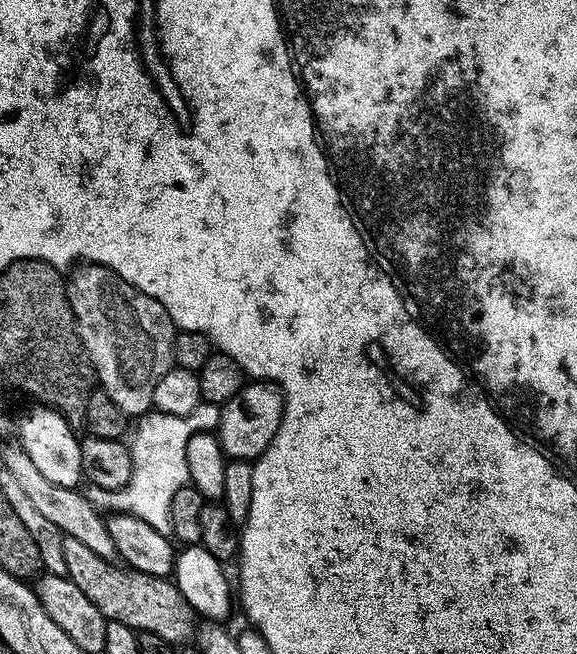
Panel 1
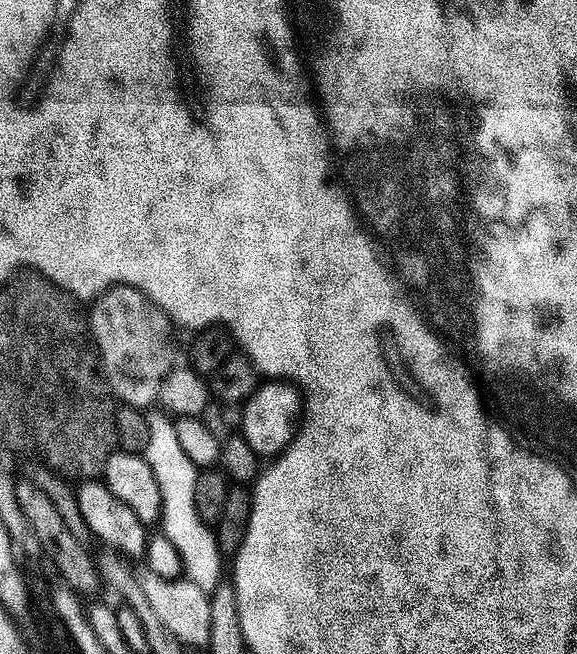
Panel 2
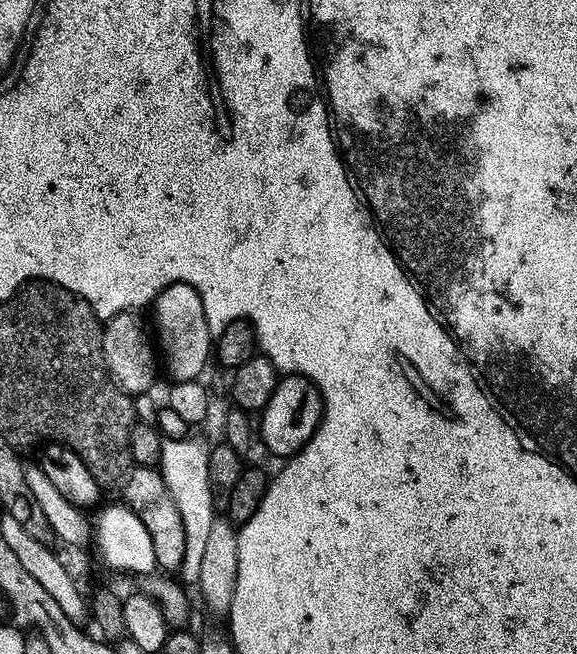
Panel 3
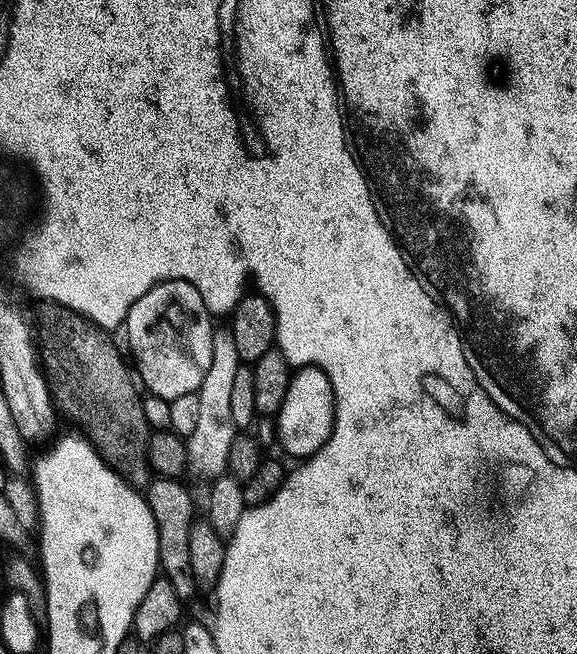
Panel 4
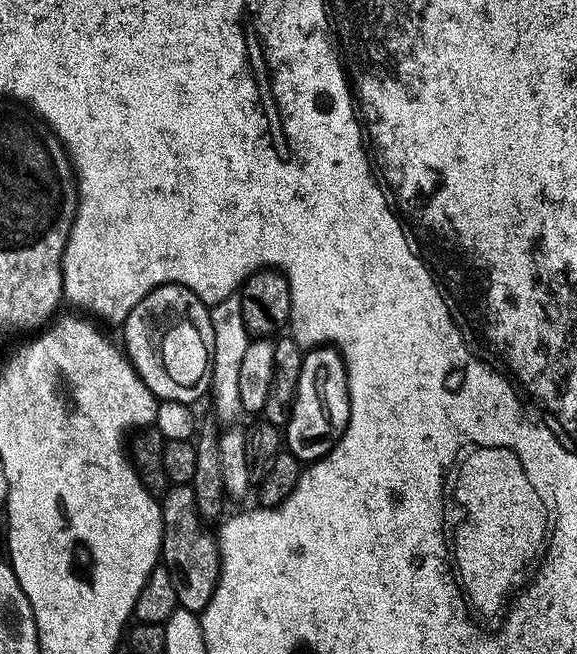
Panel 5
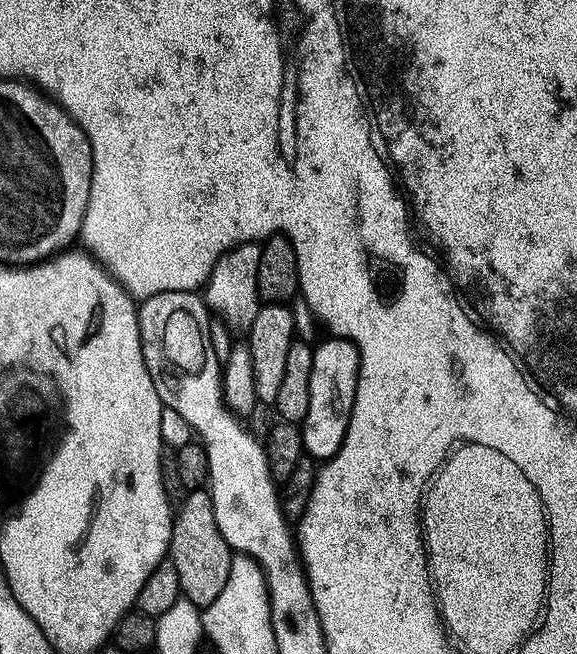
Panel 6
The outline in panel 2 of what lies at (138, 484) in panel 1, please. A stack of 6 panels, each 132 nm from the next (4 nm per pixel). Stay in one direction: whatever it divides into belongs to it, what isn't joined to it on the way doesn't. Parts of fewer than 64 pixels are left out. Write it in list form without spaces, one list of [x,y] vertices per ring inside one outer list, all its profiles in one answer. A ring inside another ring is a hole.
[[[167,414],[148,416],[148,444],[142,453],[150,470],[154,470],[154,478],[160,491],[160,518],[158,528],[161,528],[163,539],[168,540],[176,548],[180,563],[186,569],[186,579],[194,582],[203,592],[211,594],[216,585],[221,583],[220,563],[222,557],[213,529],[203,524],[198,518],[194,506],[194,482],[198,468],[190,458],[182,452],[181,444],[175,433],[173,417]]]

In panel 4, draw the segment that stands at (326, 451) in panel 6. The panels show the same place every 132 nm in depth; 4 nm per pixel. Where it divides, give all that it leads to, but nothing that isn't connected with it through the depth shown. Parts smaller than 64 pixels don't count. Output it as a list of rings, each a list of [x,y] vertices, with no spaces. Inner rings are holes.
[[[300,366],[293,371],[290,386],[286,386],[286,399],[274,417],[276,436],[292,456],[307,458],[324,445],[336,425],[336,403],[330,378],[320,368]]]

